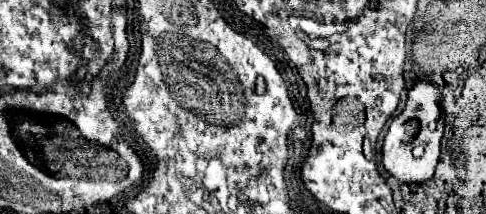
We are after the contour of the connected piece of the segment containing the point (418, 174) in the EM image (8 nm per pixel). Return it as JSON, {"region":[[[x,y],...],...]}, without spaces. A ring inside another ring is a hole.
{"region":[[[421,80],[409,90],[405,110],[389,126],[389,132],[383,140],[383,168],[401,184],[423,184],[431,180],[439,160],[441,136],[443,136],[443,114],[439,108],[439,90],[431,82]],[[409,120],[419,122],[419,132],[413,138],[407,138],[405,126]]]}

